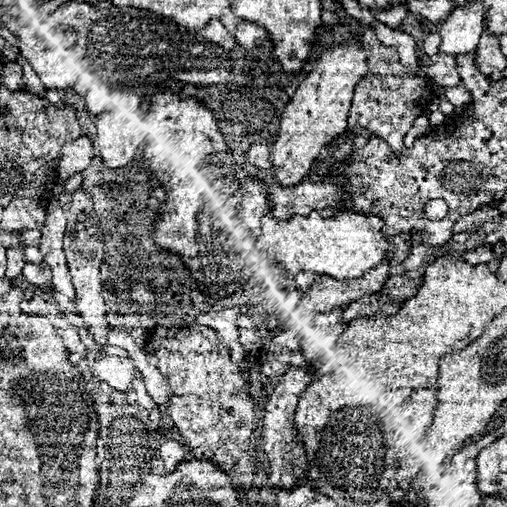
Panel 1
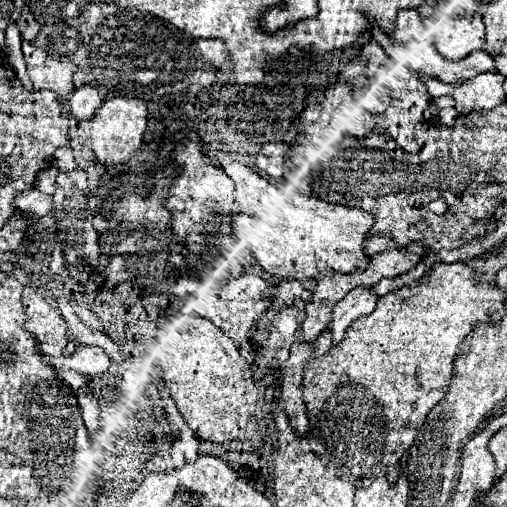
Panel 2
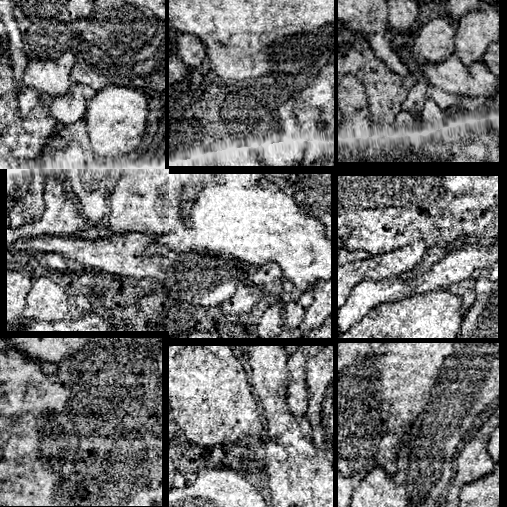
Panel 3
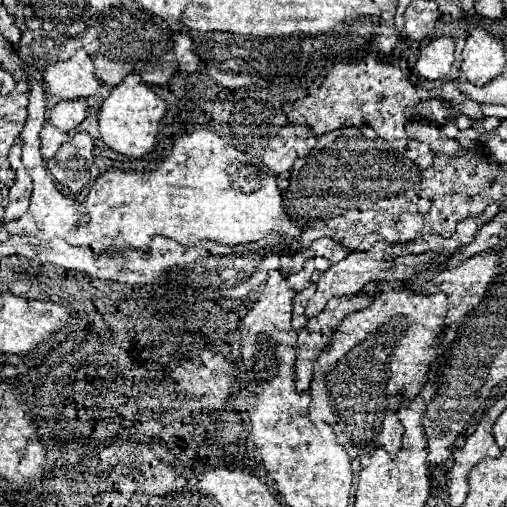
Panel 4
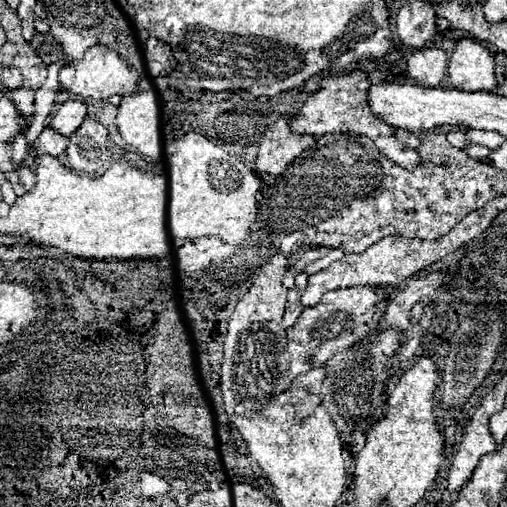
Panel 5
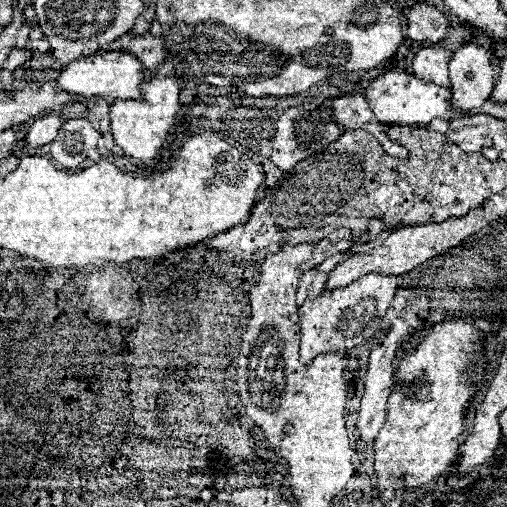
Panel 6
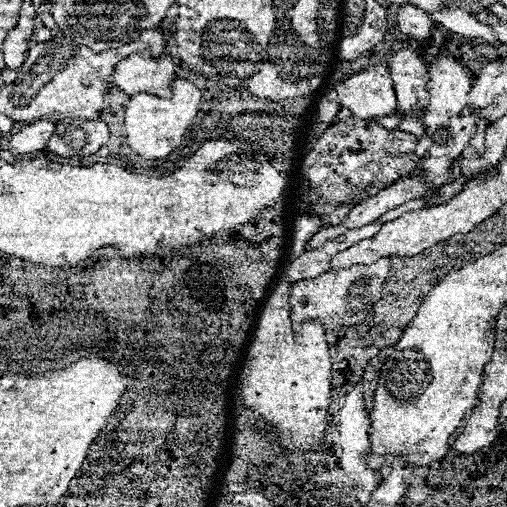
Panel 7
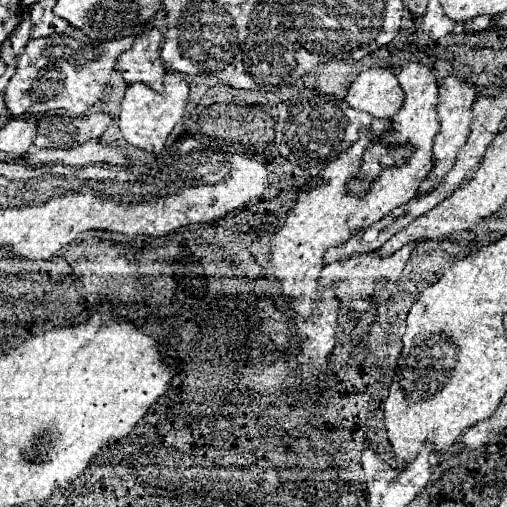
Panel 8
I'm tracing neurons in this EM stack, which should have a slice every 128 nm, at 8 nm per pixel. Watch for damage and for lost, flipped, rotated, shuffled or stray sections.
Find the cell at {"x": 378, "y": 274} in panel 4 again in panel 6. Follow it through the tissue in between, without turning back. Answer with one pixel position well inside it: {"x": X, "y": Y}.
{"x": 408, "y": 247}

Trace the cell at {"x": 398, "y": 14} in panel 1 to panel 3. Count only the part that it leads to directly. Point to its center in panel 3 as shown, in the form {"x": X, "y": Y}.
{"x": 403, "y": 10}

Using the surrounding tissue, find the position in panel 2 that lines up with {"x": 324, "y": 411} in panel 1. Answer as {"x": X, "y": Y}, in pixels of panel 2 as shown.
{"x": 323, "y": 403}

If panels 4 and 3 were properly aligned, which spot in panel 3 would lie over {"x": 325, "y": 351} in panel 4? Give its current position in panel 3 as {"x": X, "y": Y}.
{"x": 326, "y": 358}

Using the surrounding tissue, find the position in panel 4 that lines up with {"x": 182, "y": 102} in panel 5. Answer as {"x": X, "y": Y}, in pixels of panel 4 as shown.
{"x": 194, "y": 99}

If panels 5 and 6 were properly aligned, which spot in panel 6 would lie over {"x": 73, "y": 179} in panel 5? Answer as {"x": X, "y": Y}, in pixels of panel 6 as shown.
{"x": 58, "y": 183}

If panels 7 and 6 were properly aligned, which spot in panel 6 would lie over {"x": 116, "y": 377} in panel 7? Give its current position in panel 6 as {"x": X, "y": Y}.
{"x": 102, "y": 374}

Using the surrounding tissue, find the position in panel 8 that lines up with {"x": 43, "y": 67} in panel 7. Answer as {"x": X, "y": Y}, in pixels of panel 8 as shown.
{"x": 36, "y": 65}

